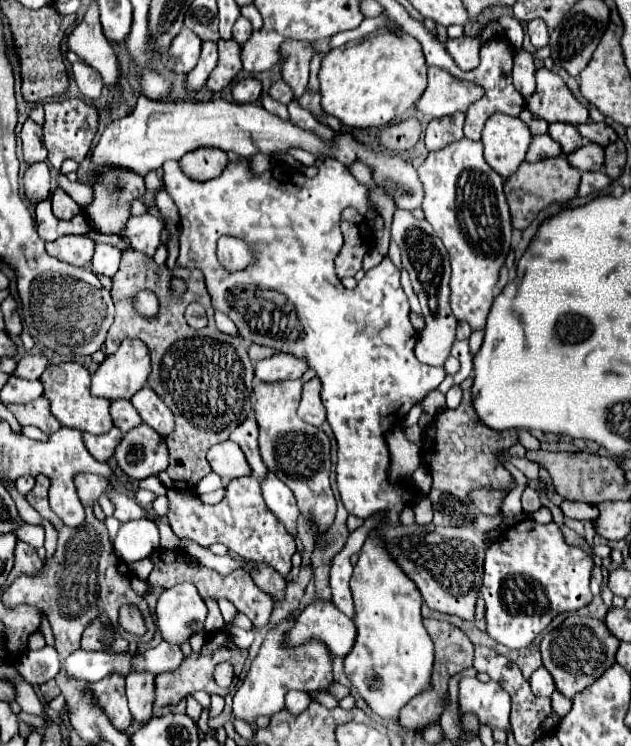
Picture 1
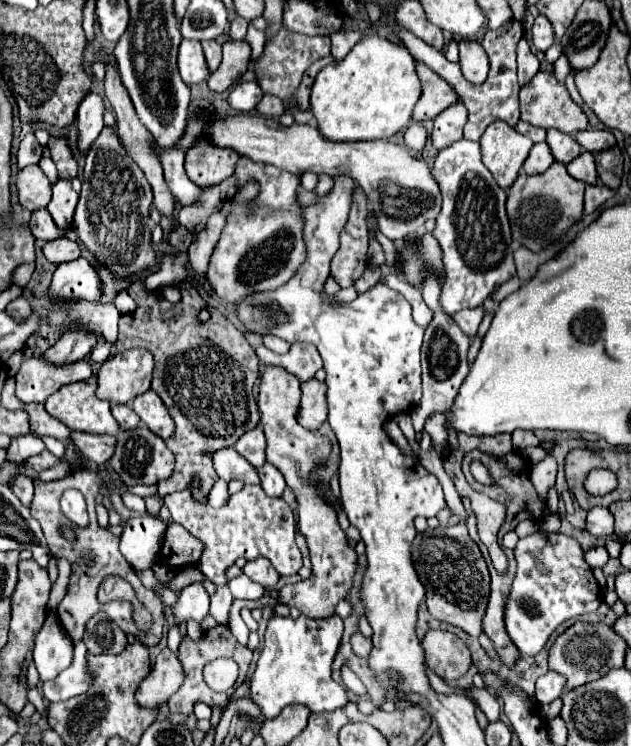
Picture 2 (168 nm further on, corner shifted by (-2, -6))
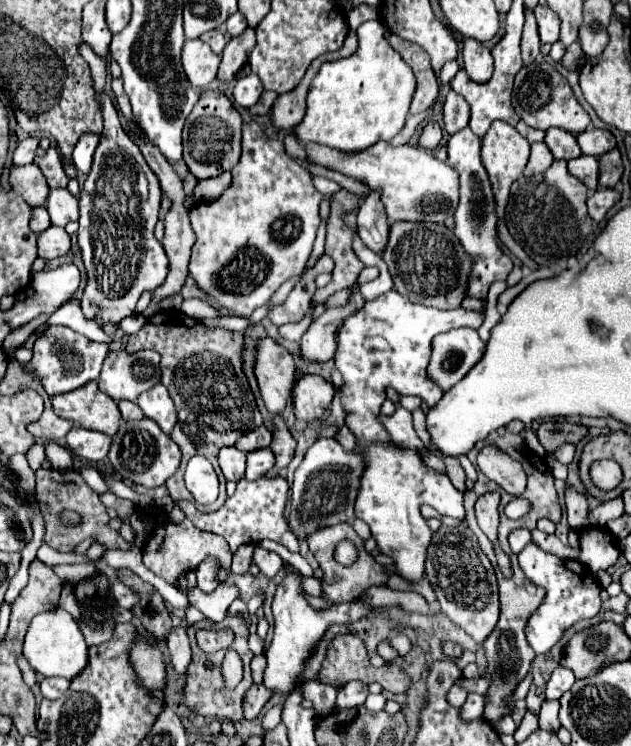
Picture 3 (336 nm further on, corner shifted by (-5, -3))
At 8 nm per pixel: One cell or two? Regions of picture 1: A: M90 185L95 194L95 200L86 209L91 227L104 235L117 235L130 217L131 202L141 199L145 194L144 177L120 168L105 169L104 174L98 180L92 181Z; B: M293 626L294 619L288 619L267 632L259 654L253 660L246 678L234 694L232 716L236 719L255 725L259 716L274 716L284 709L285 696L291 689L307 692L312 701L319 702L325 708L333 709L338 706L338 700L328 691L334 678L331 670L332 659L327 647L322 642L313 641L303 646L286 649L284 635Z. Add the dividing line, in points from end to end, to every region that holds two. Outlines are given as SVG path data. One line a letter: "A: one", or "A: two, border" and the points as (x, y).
A: one
B: one

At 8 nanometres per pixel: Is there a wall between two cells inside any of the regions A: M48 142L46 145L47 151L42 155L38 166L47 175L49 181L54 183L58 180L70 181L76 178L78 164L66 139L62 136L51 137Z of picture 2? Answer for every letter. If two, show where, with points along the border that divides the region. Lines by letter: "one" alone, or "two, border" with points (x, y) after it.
A: two, border (46, 151), (49, 153), (55, 166), (58, 179)

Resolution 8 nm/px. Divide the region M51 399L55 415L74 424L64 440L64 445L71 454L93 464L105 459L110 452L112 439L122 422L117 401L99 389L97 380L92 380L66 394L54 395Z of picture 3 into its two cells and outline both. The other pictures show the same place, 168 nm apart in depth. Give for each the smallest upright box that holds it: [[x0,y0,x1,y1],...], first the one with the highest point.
[[51,380,122,438],[64,425,113,464]]

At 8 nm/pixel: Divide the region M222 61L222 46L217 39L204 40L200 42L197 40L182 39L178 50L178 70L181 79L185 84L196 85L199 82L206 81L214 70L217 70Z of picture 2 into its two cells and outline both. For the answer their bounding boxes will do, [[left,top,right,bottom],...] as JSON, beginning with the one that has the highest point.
[[178,39,210,84],[200,39,222,73]]

